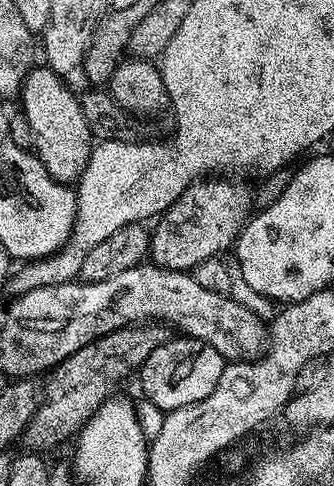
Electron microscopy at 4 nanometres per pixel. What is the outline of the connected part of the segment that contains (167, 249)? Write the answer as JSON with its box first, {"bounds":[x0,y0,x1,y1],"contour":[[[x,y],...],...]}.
{"bounds":[150,178,253,272],"contour":[[[201,178],[192,183],[176,201],[155,221],[156,229],[150,232],[150,260],[159,268],[169,268],[175,272],[186,272],[198,262],[206,262],[211,256],[223,257],[224,251],[235,245],[244,225],[253,211],[253,193],[236,178]]]}

